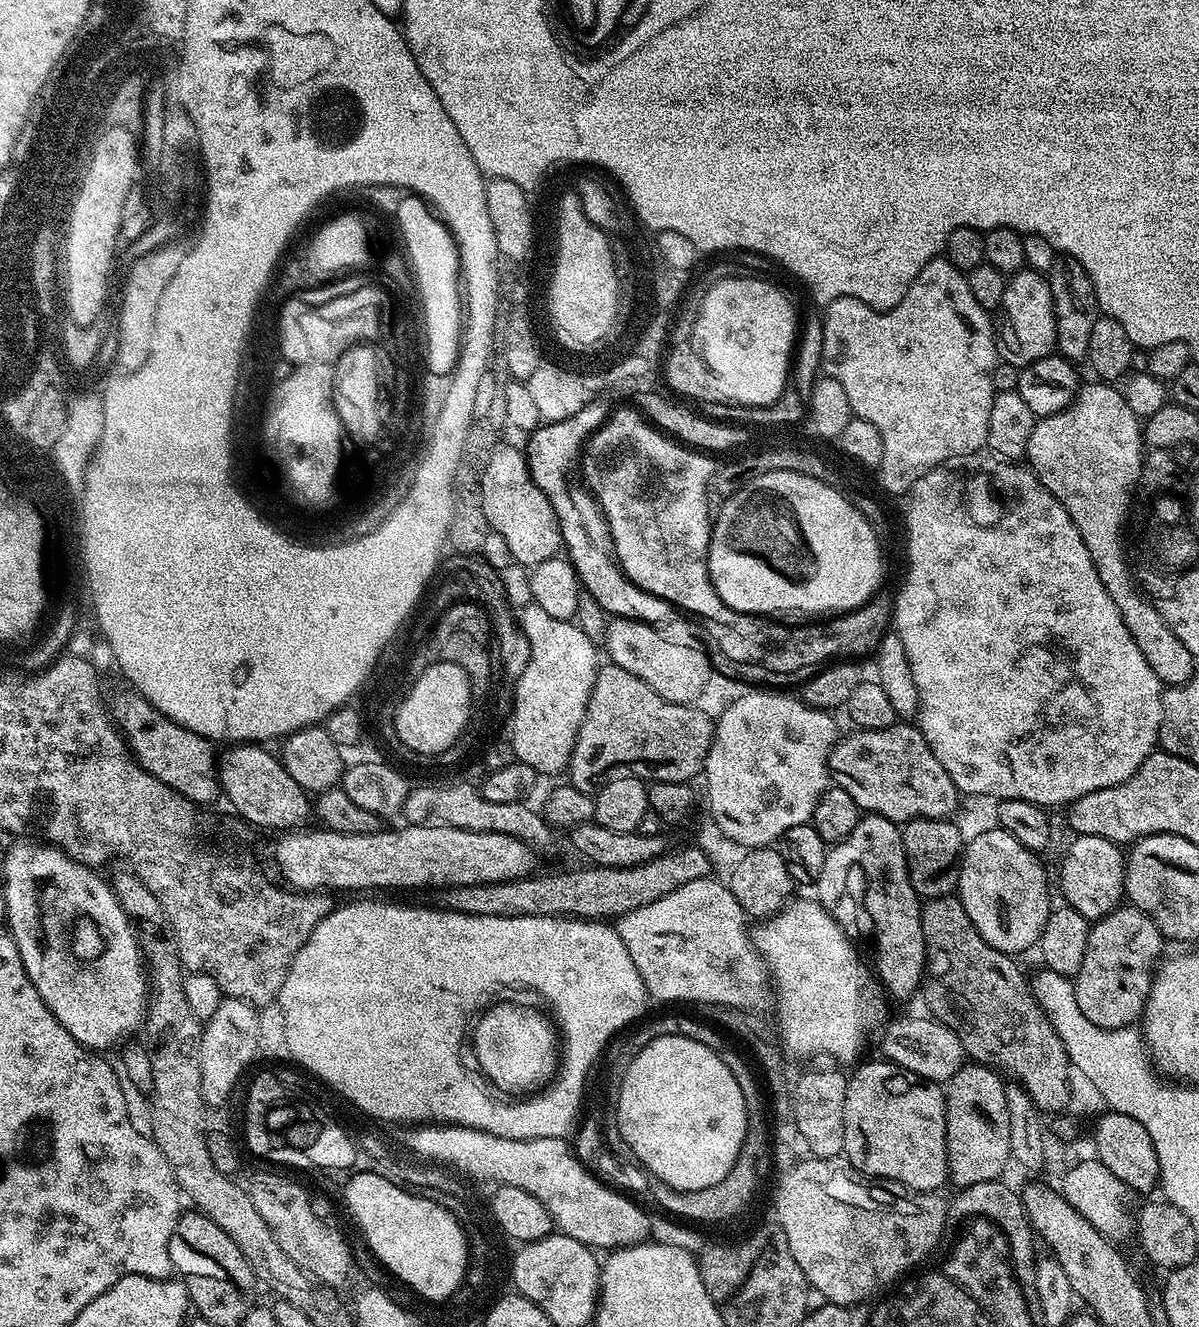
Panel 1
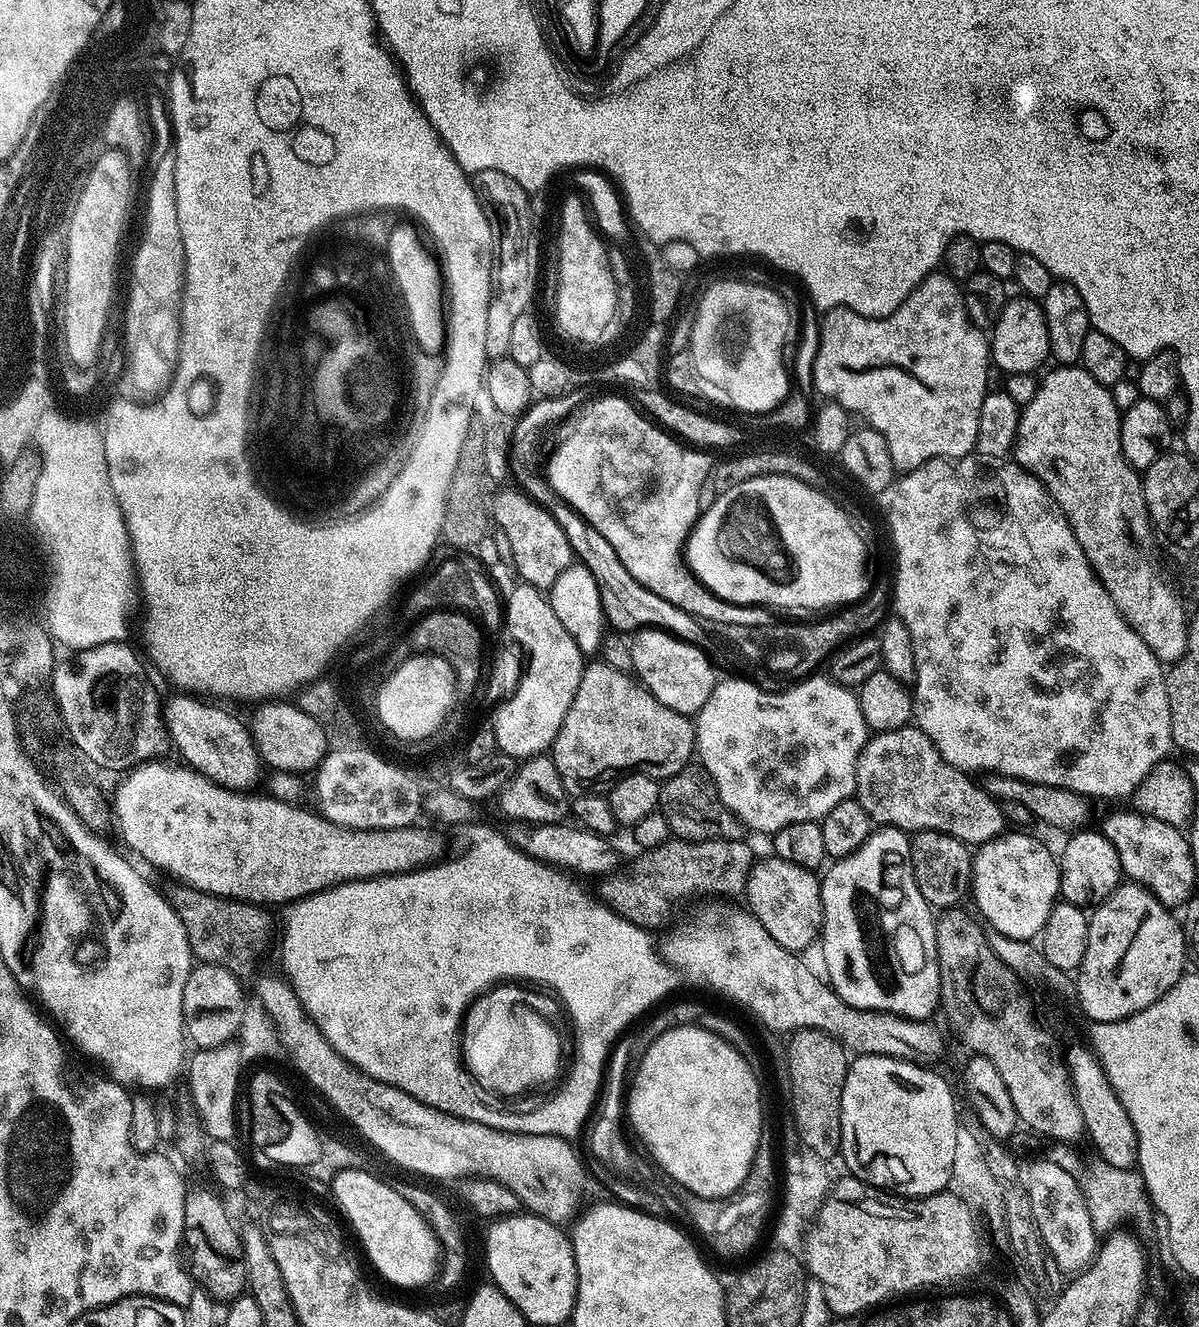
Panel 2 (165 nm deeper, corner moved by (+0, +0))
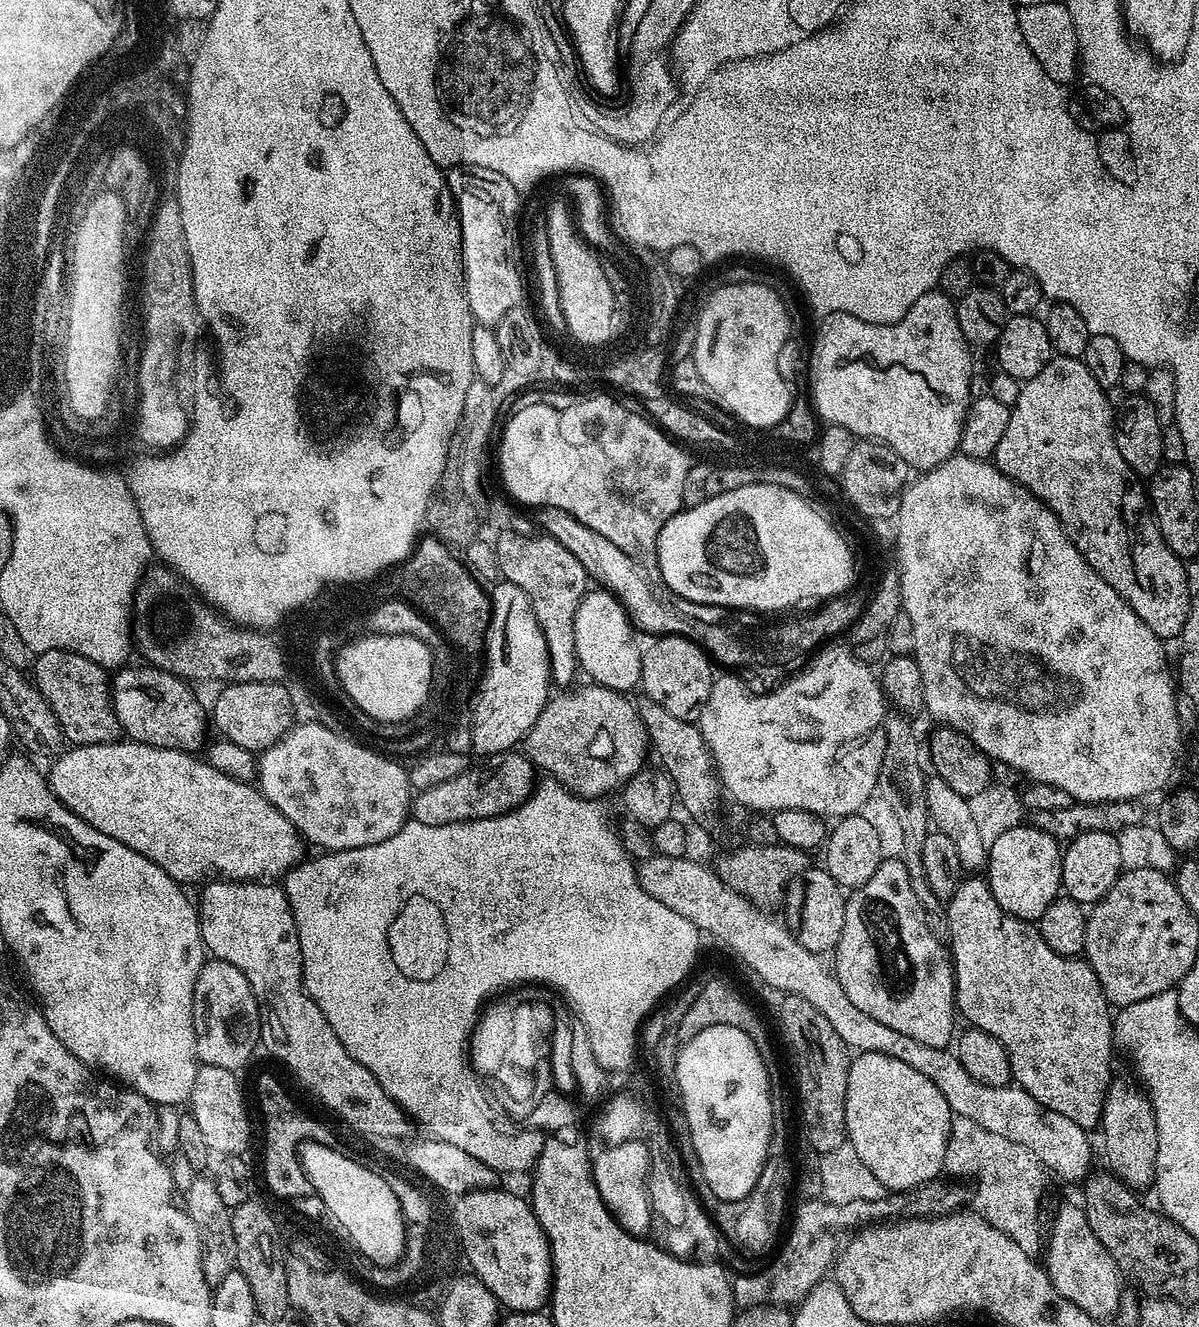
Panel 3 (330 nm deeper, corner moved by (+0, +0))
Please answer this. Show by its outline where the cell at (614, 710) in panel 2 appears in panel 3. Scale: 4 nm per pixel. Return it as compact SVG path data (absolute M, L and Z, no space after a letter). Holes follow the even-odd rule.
M585 683L585 688L577 692L564 690L561 696L553 695L548 705L538 714L538 722L530 726L524 735L522 751L528 761L537 769L540 768L556 783L564 785L576 796L585 798L604 798L611 788L619 789L634 773L645 767L647 756L650 756L648 731L642 718L636 712L636 705L625 693L616 692L613 688L604 688L600 684Z

